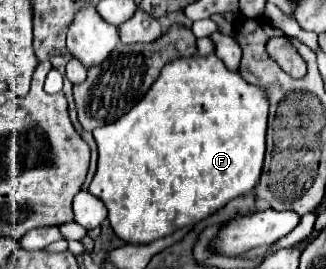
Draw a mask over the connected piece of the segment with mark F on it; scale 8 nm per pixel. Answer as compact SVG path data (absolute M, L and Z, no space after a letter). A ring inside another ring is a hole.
M211 53L207 57L201 57L201 55L181 57L179 61L173 61L171 65L163 67L159 81L155 81L155 85L151 85L151 89L147 91L147 97L143 97L143 101L139 101L139 105L135 105L135 109L125 113L119 121L115 121L111 125L103 125L93 131L93 137L99 147L99 165L97 165L97 173L93 177L93 181L91 181L89 193L99 197L105 203L105 207L109 209L109 221L119 239L123 239L127 243L151 243L155 239L167 237L185 225L191 225L191 223L197 223L197 221L209 217L211 213L215 213L217 209L227 205L231 199L253 191L253 187L259 181L261 167L263 167L267 115L269 115L267 91L263 87L255 87L255 85L247 83L239 71L229 71L215 53Z

